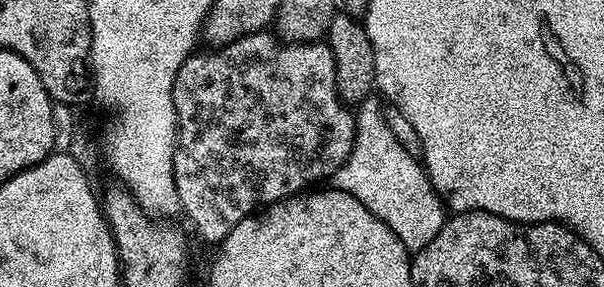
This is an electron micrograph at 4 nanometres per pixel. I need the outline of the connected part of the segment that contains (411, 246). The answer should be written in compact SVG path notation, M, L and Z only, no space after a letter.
M373 94L360 101L355 109L356 133L350 158L330 178L331 187L348 192L374 218L386 222L390 230L407 248L409 253L421 252L442 230L446 219L446 205L434 190L428 172L417 157L406 154L402 142L394 138L394 130L386 122L385 105L380 105L381 97Z

